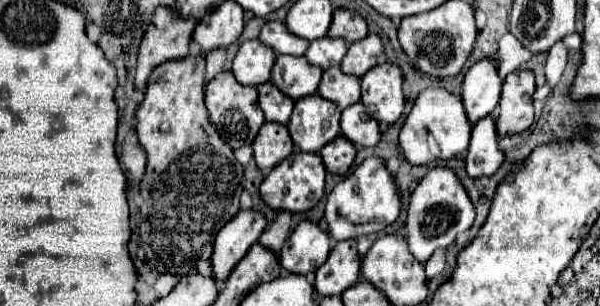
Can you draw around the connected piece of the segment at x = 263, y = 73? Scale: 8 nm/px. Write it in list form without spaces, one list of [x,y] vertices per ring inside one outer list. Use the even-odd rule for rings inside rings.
[[[247,40],[233,60],[233,74],[243,86],[259,86],[269,80],[275,58],[275,52],[259,44],[259,40]]]

